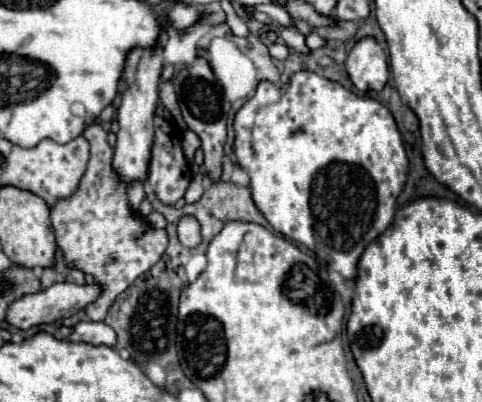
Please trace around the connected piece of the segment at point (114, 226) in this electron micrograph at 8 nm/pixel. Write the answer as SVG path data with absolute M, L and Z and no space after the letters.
M97 123L89 125L85 129L85 139L91 145L87 171L79 183L79 189L69 199L61 199L51 207L51 223L55 229L57 247L65 253L67 263L83 273L89 273L105 287L101 299L85 307L91 321L103 321L111 301L161 259L167 247L167 231L153 229L129 209L127 191L111 169L113 147L107 143L107 133L103 127Z

